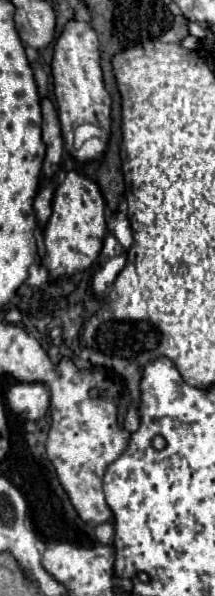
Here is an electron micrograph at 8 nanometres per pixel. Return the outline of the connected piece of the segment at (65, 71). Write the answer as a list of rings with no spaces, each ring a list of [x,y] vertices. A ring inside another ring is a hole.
[[[69,22],[55,42],[53,52],[53,88],[55,88],[55,100],[59,108],[59,122],[61,122],[61,134],[65,140],[65,150],[79,162],[93,162],[99,156],[105,154],[105,144],[99,138],[87,140],[79,150],[73,148],[73,130],[85,122],[93,122],[103,126],[107,132],[111,128],[111,96],[105,90],[103,74],[99,66],[99,40],[95,30],[87,22]]]

